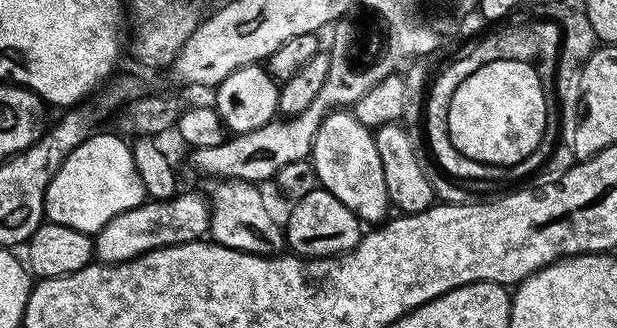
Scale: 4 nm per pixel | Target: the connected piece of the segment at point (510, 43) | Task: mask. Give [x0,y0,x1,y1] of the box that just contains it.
[450,17,560,137]

